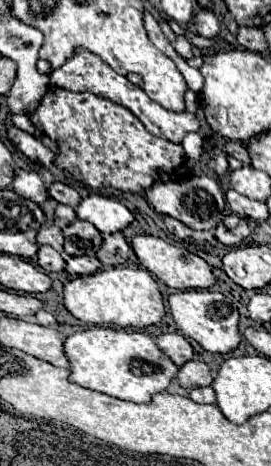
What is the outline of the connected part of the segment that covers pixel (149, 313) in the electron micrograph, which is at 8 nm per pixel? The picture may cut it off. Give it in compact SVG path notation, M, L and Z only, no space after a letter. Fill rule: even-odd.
M104 268L64 284L66 310L84 324L112 324L120 328L146 328L158 324L166 312L154 276L144 268Z

